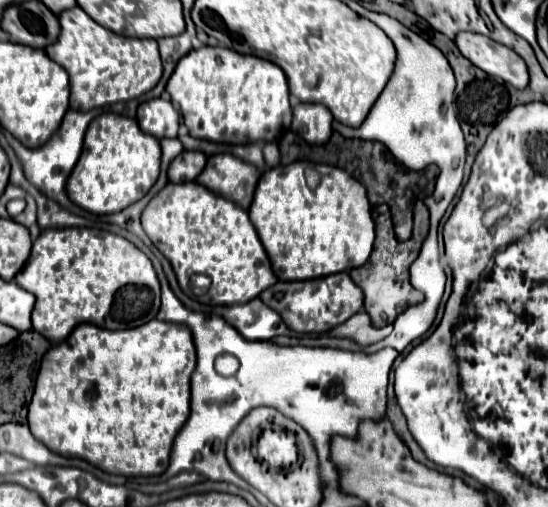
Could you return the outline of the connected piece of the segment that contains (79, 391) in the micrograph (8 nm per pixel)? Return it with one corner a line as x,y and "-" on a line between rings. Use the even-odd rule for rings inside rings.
158,319
124,331
108,331
92,323
78,325
66,341
50,347
42,359
28,407
30,431
50,451
84,459
102,471
126,477
160,475
168,467
174,437
190,415
190,375
194,365
196,349
186,325

